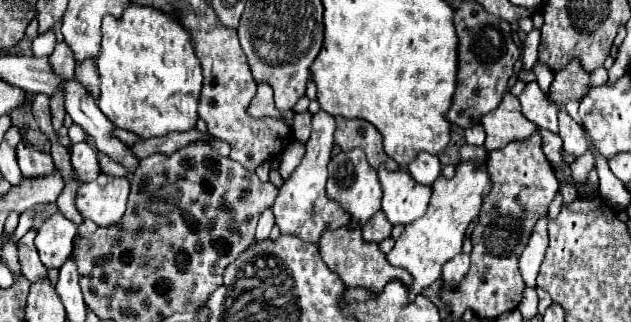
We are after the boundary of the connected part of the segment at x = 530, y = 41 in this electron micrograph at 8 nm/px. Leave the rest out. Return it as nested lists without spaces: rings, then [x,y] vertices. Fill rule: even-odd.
[[[532,29],[530,33],[524,35],[524,67],[532,69],[536,55],[538,55],[538,45],[540,45],[540,31]]]

